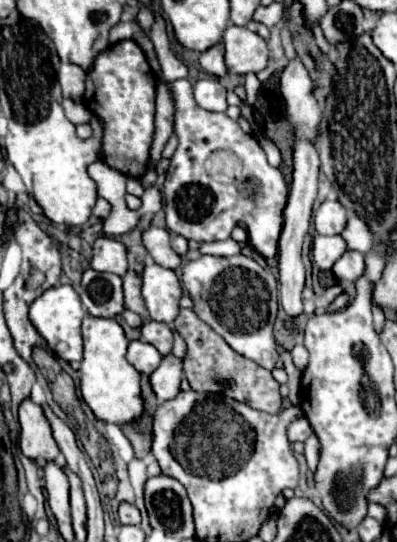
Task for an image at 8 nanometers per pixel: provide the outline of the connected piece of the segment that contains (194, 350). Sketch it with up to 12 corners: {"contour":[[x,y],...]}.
{"contour":[[190,308],[174,328],[186,340],[194,392],[222,394],[278,414],[272,372],[234,352]]}

